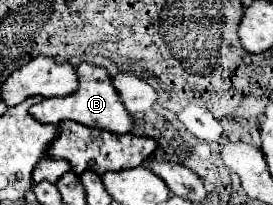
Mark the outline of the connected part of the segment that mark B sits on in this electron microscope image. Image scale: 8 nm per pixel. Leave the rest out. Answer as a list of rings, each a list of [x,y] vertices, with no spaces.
[[[81,62],[77,66],[77,76],[79,76],[77,92],[73,92],[65,98],[49,98],[49,100],[43,100],[43,102],[31,106],[29,108],[31,116],[43,124],[59,124],[63,120],[73,120],[73,122],[79,122],[79,124],[85,124],[91,128],[101,128],[101,130],[109,130],[115,134],[129,134],[129,130],[133,128],[133,116],[123,106],[109,72],[105,68]]]

